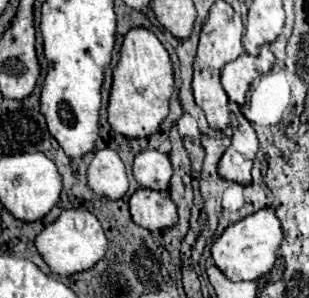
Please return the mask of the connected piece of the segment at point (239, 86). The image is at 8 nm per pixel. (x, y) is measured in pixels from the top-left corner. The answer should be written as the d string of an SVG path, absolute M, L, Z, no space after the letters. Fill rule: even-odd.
M270 44L262 46L262 51L257 56L242 53L236 61L230 61L220 71L222 87L230 101L244 105L246 91L250 83L255 81L262 74L271 70L281 70L283 65L276 65L276 56L270 49Z

